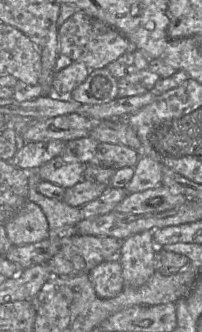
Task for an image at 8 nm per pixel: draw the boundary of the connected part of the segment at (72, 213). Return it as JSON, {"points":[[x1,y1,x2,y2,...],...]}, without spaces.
{"points":[[24,170,28,175,28,201,40,206,48,225,50,235,55,237,76,234,74,226,83,219,80,207,73,207,62,200,55,200,42,195,38,189,41,180,37,170]]}

